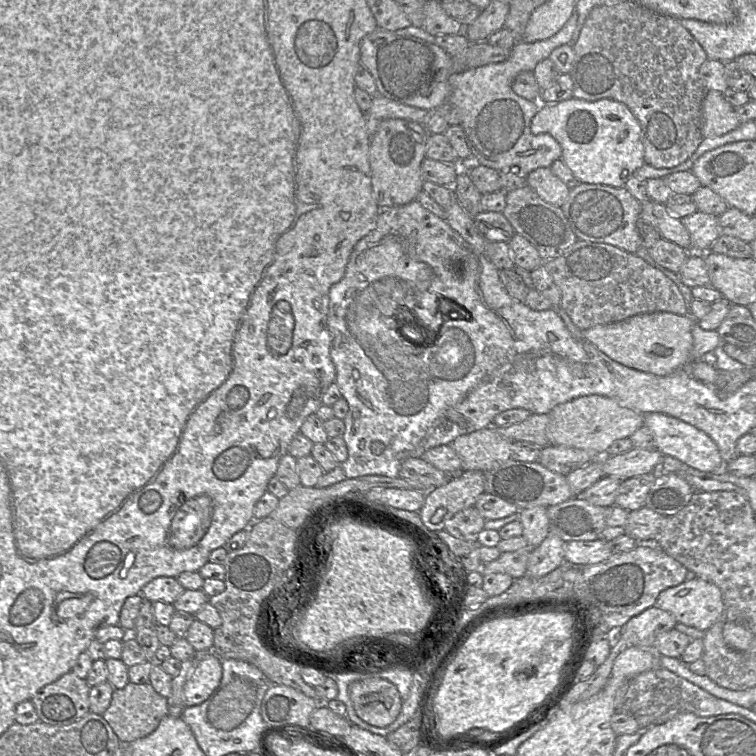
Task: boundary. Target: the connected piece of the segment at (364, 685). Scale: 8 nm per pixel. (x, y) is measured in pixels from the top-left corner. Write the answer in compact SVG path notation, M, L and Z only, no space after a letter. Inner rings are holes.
M381 678L352 682L349 696L358 717L375 727L384 728L393 723L402 707L396 686Z

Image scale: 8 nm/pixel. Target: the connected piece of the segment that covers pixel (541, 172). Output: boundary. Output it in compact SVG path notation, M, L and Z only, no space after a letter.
M550 167L533 170L526 176L526 181L540 198L557 207L565 203L571 190L552 173Z

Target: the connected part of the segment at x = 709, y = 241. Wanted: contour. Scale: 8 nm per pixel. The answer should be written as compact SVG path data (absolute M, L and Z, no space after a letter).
M697 210L681 220L691 237L690 253L706 253L710 250L714 241L721 235L718 217L714 215Z

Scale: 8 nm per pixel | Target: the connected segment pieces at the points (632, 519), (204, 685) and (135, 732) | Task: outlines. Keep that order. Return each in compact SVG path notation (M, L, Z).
M644 506L628 512L625 535L637 542L656 540L665 525L665 516Z
M211 651L184 685L185 706L195 706L206 701L218 688L221 679L222 660Z
M131 682L122 689L114 690L111 703L102 714L122 745L148 736L167 715L169 715L167 698L158 694L150 683L133 684Z

